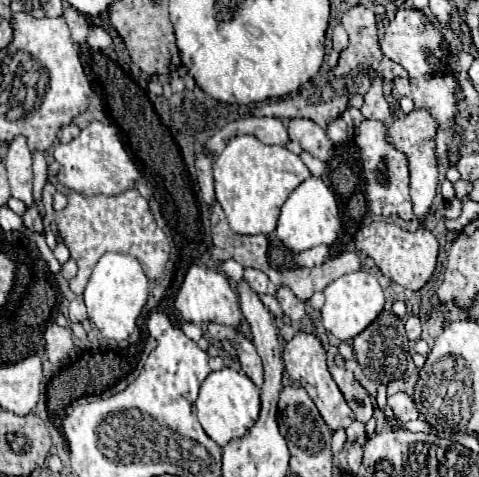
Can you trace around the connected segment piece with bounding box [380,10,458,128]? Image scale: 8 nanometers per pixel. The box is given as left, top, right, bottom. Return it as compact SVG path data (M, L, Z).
M398 10L396 18L390 22L390 26L386 28L386 34L380 42L384 56L398 62L408 72L406 80L394 80L394 92L398 96L410 96L414 100L416 108L428 110L442 128L452 128L454 106L456 106L454 94L456 94L458 84L448 74L430 76L432 70L438 70L438 72L446 70L446 66L440 62L440 58L444 54L440 44L442 44L440 30L420 10Z

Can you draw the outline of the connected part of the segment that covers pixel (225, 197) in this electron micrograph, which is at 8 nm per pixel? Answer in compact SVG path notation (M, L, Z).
M236 136L214 160L216 200L230 228L238 234L270 234L276 228L280 206L290 192L310 176L300 156L284 146L266 146L256 136Z

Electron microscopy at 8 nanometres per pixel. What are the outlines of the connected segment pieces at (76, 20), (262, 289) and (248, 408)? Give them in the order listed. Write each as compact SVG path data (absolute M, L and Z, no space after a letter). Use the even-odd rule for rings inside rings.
M68 6L68 8L64 10L64 18L66 18L68 28L70 28L70 32L72 32L72 40L74 40L74 44L78 44L78 46L86 44L88 30L90 30L86 18L84 18L76 8L72 8L72 6Z
M246 268L246 270L244 270L244 278L246 278L248 284L252 286L252 290L258 292L258 295L275 296L277 288L264 272L254 270L254 268Z
M222 368L212 372L200 386L200 396L196 400L198 422L202 424L204 432L218 444L226 446L234 438L242 438L256 422L260 414L260 390L254 382L232 368Z

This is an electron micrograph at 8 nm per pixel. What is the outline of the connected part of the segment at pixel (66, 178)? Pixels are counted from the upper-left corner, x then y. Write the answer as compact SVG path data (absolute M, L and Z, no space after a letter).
M90 122L78 138L68 144L58 144L54 148L54 158L62 166L58 180L80 194L120 194L132 188L134 180L140 178L140 172L126 154L122 142L118 140L118 130L112 124Z

